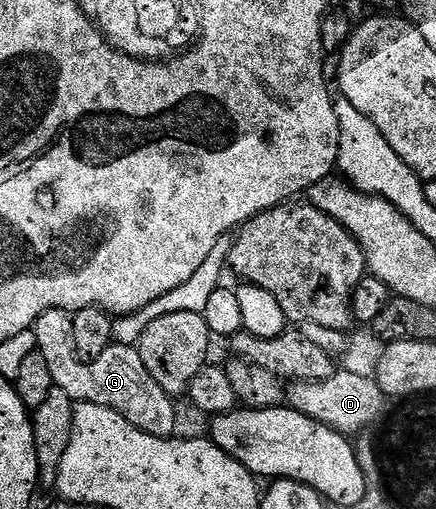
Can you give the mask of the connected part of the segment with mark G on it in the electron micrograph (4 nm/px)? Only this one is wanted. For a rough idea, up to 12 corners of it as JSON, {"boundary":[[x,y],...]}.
{"boundary":[[40,314],[32,331],[54,386],[116,410],[144,434],[177,433],[175,401],[114,344],[76,354],[74,317]]}

